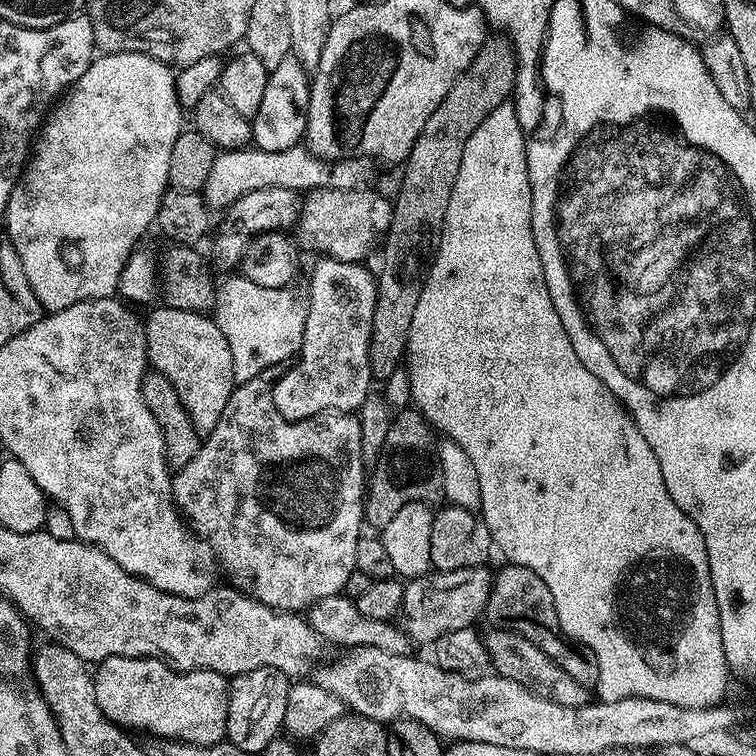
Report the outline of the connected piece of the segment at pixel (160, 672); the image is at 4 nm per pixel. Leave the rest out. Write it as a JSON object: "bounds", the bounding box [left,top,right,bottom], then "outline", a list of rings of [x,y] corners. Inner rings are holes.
{"bounds":[94,656,229,744],"outline":[[[115,656],[99,661],[94,668],[94,694],[102,714],[113,724],[119,724],[125,730],[137,728],[140,732],[162,740],[178,740],[181,744],[218,744],[227,737],[226,710],[228,709],[229,677],[211,672],[177,672],[160,660],[151,660],[145,656],[126,658]]]}

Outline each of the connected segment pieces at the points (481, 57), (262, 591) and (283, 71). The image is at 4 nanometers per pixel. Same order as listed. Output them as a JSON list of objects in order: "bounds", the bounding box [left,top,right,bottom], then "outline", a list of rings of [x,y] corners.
[{"bounds":[370,34,516,382],"outline":[[[492,34],[485,39],[474,62],[457,78],[454,86],[442,98],[438,110],[426,118],[422,134],[412,147],[404,168],[404,181],[400,193],[394,196],[392,225],[382,241],[384,261],[376,276],[376,305],[374,322],[370,330],[370,370],[372,379],[383,382],[405,363],[408,350],[410,322],[418,298],[422,298],[422,286],[428,277],[428,268],[446,222],[446,206],[450,206],[450,194],[454,194],[454,182],[458,178],[458,166],[462,162],[462,150],[478,126],[498,106],[509,103],[516,91],[516,52],[512,41],[503,34]]]},{"bounds":[172,364,366,614],"outline":[[[275,364],[262,370],[262,374],[237,383],[236,389],[230,394],[230,402],[226,402],[226,410],[222,410],[222,418],[218,418],[218,426],[214,426],[214,430],[210,430],[210,434],[201,439],[198,454],[194,454],[194,458],[190,458],[190,462],[186,462],[186,466],[182,466],[173,475],[172,497],[176,499],[176,506],[188,527],[197,536],[210,541],[212,555],[219,571],[221,573],[224,571],[233,580],[229,581],[239,591],[248,593],[258,602],[277,608],[280,612],[300,614],[322,598],[339,597],[346,586],[346,578],[350,578],[350,574],[356,571],[354,550],[362,535],[360,527],[365,527],[366,524],[364,519],[366,467],[362,456],[361,430],[355,415],[334,412],[323,416],[311,416],[305,420],[287,420],[282,418],[282,414],[278,414],[272,401],[272,386],[280,379],[281,371],[281,365]]]},{"bounds":[251,54,310,151],"outline":[[[289,54],[278,62],[268,73],[266,91],[262,94],[262,106],[258,106],[258,114],[251,117],[252,144],[262,151],[289,150],[299,145],[304,138],[308,103],[310,102],[309,69],[302,67],[298,58]]]}]

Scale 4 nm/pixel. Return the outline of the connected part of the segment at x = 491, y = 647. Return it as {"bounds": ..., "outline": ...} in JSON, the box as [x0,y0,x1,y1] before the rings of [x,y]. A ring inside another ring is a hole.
{"bounds":[483,627,589,706],"outline":[[[489,627],[487,631],[483,633],[484,645],[495,675],[525,684],[537,696],[558,702],[558,706],[582,706],[589,703],[589,688],[579,684],[575,678],[570,678],[570,674],[566,674],[566,670],[562,670],[562,666],[554,663],[549,656],[542,654],[534,642],[513,632],[505,632],[502,628]]]}

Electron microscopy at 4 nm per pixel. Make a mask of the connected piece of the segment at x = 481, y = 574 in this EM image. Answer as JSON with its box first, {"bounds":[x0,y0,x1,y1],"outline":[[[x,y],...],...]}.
{"bounds":[398,566,493,646],"outline":[[[484,566],[453,572],[433,570],[427,576],[415,576],[407,581],[398,617],[404,635],[417,645],[432,646],[447,632],[475,625],[475,620],[485,615],[490,598],[493,573],[488,570]]]}

